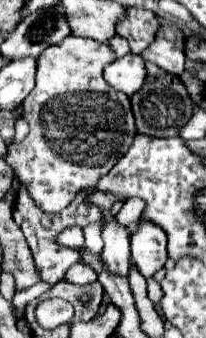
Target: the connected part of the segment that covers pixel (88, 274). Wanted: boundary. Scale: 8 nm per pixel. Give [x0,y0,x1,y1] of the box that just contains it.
[66,263,96,285]

